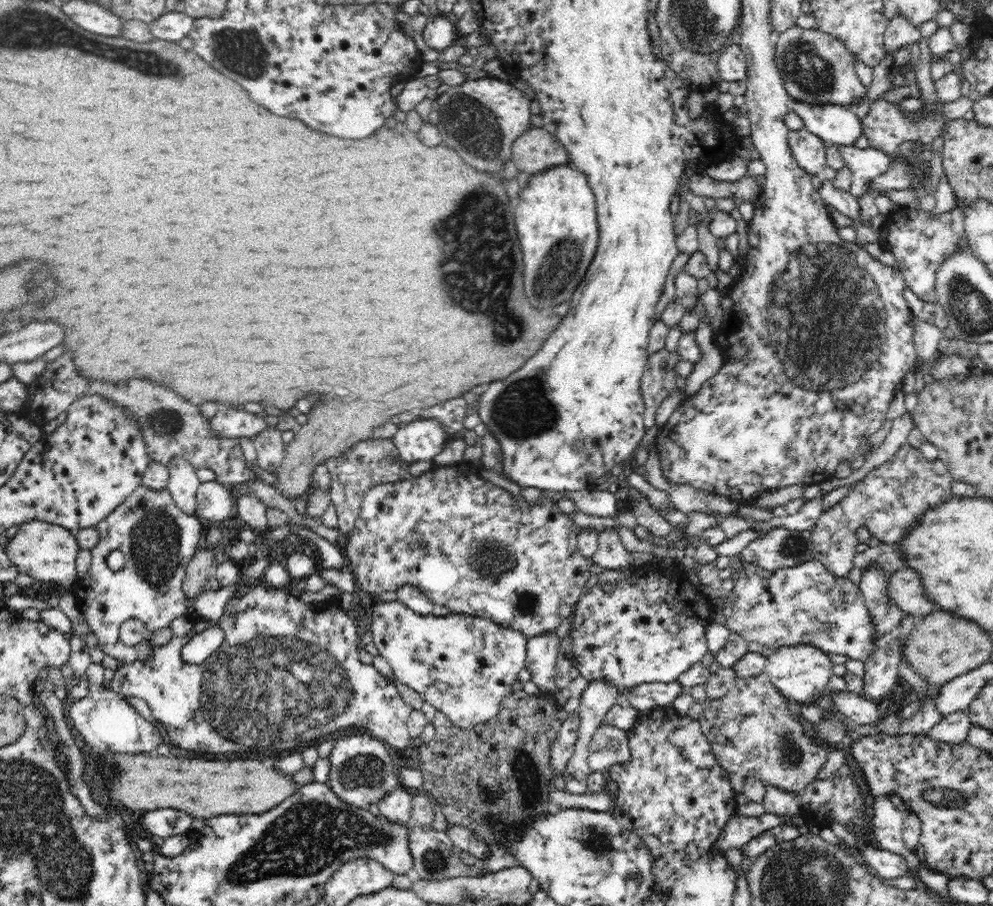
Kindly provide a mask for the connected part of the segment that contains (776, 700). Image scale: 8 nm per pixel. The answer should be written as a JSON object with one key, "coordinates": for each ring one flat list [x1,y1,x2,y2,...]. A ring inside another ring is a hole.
{"coordinates":[[766,672,755,677,738,677,735,685,722,698,706,700,698,721,709,741,718,764,728,773,732,791,742,793,744,778,751,774,765,785,771,784,782,790,800,792,815,781,816,774,826,762,831,748,818,744,808,733,807,724,787,709,786,699,772,685]]}

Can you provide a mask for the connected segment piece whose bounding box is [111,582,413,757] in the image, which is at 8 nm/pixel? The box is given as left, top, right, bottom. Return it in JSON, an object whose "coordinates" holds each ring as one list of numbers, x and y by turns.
{"coordinates":[[262,582,251,583,248,591,240,596,233,597,228,600,223,609,223,614,218,620,220,628,224,631,224,642,218,647,204,662,200,664,188,664,181,655,182,647,199,632,210,628,210,621,196,620,192,630,182,637,173,637,167,644,157,645,153,650,153,657,150,661,137,660,132,664,120,666,115,672,114,678,111,680,111,688,114,692,123,696,136,696,143,698,148,703,152,710,154,718,164,731,166,740,172,745,181,748,182,750,206,751,214,754,226,753,244,753,259,754,264,756,284,756,290,752,296,751,301,744,307,744,310,740,318,740,323,736,328,736,346,730,347,728,366,728,369,736,372,736,386,743,389,747,397,750,406,749,411,746,413,738,410,737,410,732,406,727,408,716,410,716,410,707,400,697,394,683,390,683,384,676,369,665,364,665,358,658,358,653,361,646,361,637,358,636,358,628,354,621,353,612,345,612,341,608,330,608,330,610,322,610,322,612,312,612,310,605,304,604,295,596,281,591,278,587,268,587]]}

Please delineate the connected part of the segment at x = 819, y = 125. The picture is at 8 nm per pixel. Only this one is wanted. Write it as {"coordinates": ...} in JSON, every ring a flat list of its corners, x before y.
{"coordinates":[[794,100,793,112,804,121,804,129,826,143,850,145,863,134,861,112,846,104,808,104]]}

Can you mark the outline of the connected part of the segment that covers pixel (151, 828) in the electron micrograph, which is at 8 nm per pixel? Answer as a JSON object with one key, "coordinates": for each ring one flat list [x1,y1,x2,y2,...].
{"coordinates":[[161,808,153,811,146,811,138,818,138,825,150,836,168,838,174,835,187,834,191,832,192,819,185,812]]}

